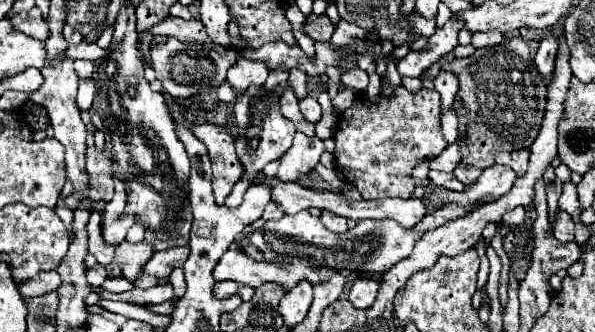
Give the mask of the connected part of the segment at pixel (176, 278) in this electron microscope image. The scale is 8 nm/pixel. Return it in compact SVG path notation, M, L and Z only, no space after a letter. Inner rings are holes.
M180 267L174 269L174 271L170 273L168 281L170 281L172 289L174 289L174 297L172 297L172 300L176 302L184 295L184 291L186 291L186 283L184 283L184 273L182 273L182 269L180 269Z

